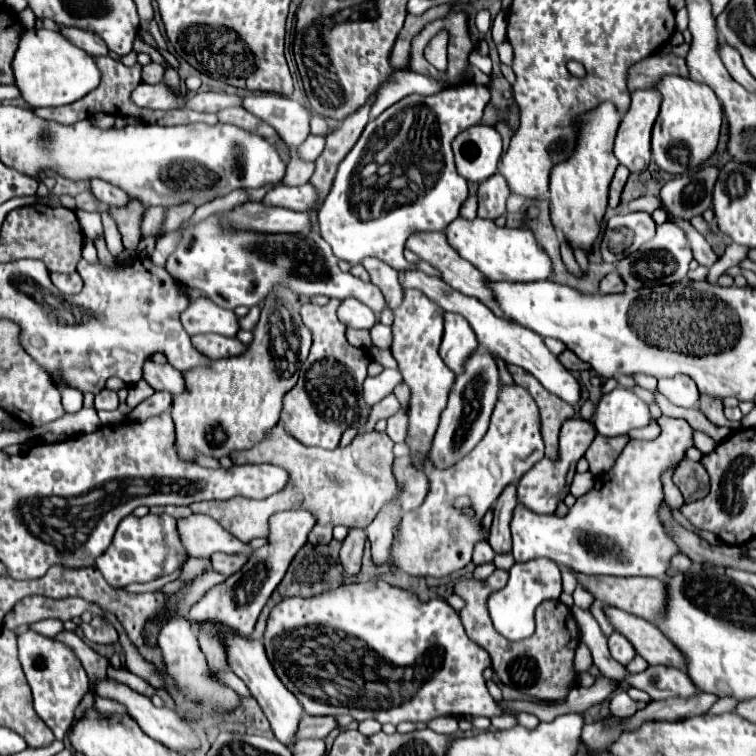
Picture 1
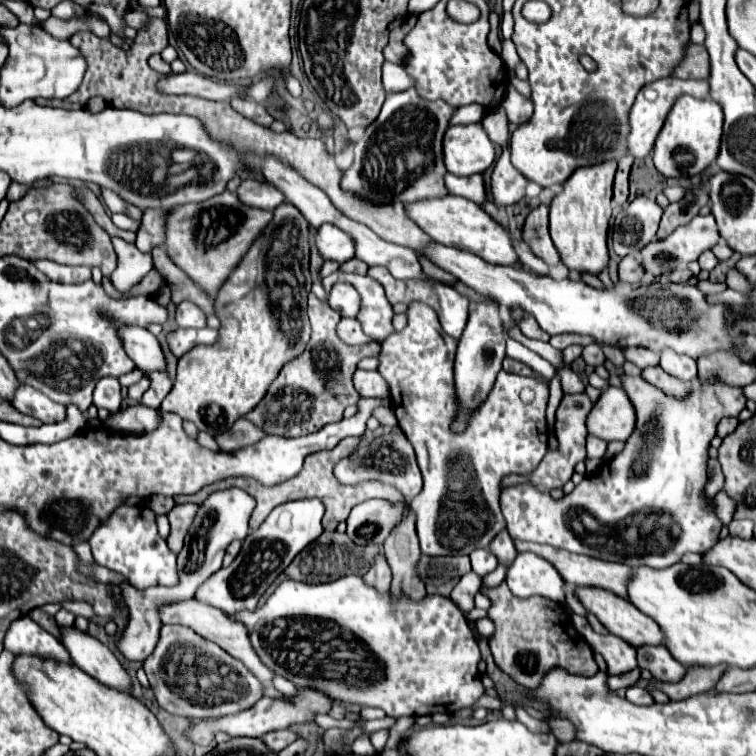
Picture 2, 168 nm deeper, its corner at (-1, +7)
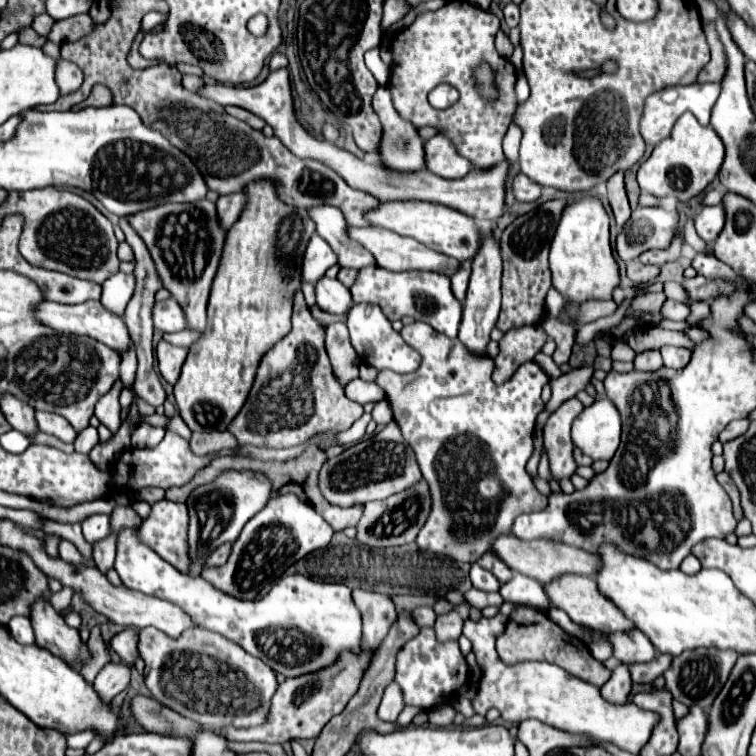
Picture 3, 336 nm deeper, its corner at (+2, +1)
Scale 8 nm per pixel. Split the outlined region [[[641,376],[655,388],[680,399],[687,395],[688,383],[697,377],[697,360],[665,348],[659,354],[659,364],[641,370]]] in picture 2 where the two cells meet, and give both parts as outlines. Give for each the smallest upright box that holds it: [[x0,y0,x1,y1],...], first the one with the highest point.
[[659,348,697,383],[641,364,689,398]]

